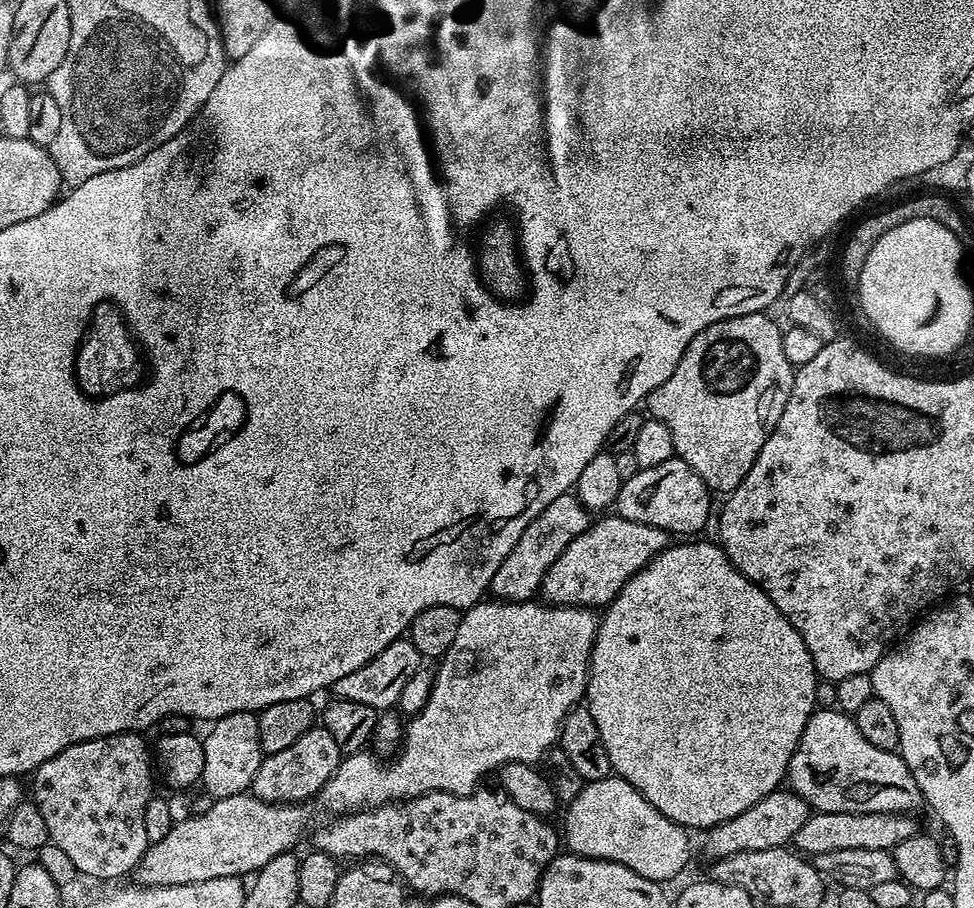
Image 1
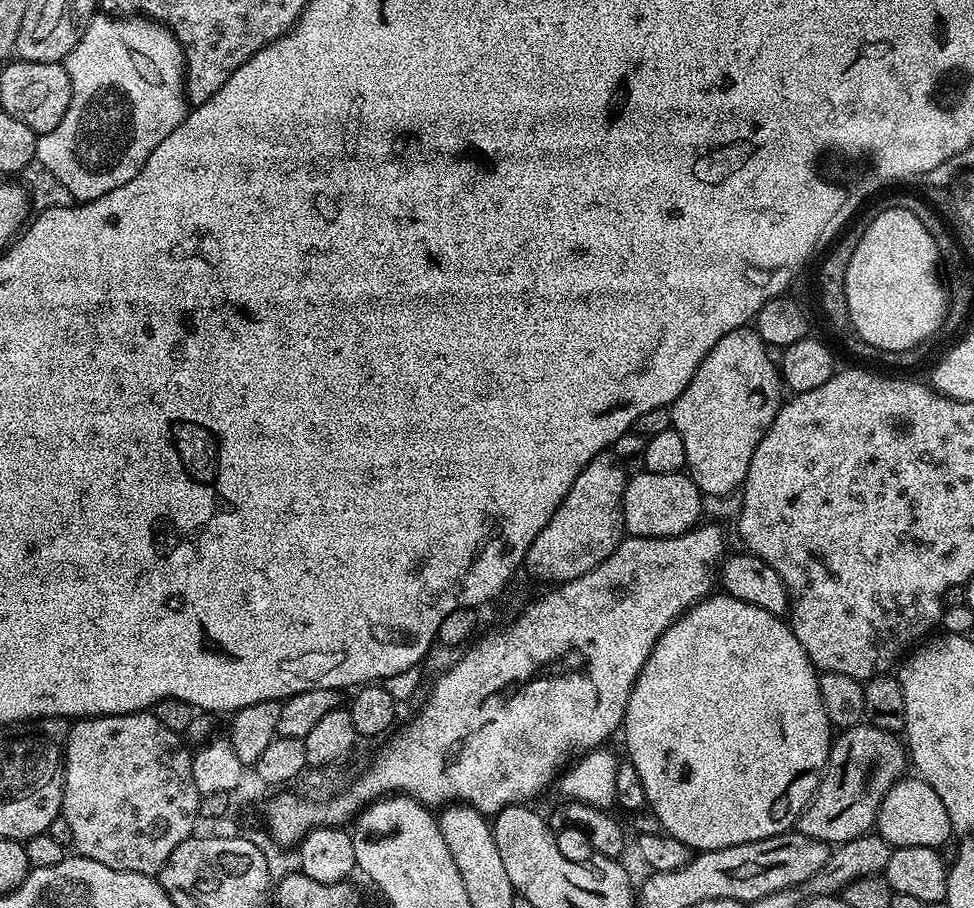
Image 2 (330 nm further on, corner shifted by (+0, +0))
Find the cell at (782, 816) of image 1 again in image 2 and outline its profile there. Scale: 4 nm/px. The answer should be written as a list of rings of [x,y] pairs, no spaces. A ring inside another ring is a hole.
[[[868,722],[843,729],[833,739],[816,795],[799,818],[799,832],[829,846],[869,835],[886,794],[905,775],[904,767],[907,769],[909,764],[910,757],[897,733],[873,728]]]

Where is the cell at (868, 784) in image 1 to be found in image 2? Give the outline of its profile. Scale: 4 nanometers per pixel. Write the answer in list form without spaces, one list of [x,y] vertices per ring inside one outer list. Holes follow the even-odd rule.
[[[901,778],[898,783],[893,786],[886,794],[886,798],[880,807],[880,813],[876,815],[875,831],[881,836],[887,844],[893,848],[905,848],[906,846],[926,846],[937,850],[943,849],[943,844],[947,840],[953,839],[952,823],[950,822],[950,814],[946,814],[946,806],[942,806],[942,798],[938,798],[938,794],[934,794],[934,790],[925,780],[919,778]]]

